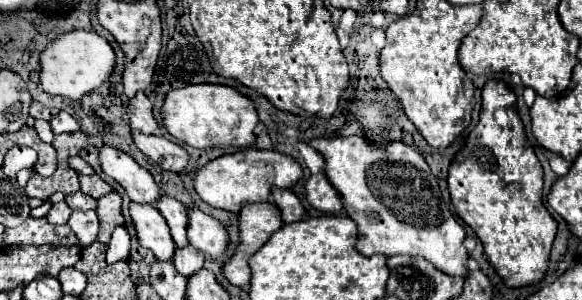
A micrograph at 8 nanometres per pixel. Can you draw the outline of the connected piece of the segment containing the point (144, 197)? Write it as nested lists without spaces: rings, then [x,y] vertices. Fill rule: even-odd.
[[[103,146],[99,150],[99,160],[103,172],[117,180],[127,190],[133,202],[155,204],[155,198],[163,194],[155,178],[145,168],[141,168],[129,154],[123,154],[123,150]]]

